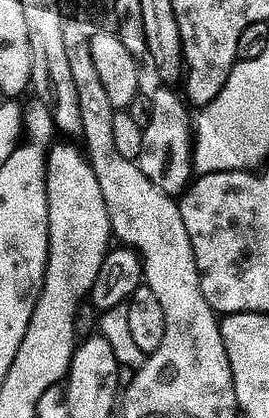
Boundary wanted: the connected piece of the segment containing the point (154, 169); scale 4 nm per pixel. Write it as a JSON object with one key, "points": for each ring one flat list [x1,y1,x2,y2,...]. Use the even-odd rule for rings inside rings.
{"points":[[159,86,158,89,155,91,152,91,151,98,153,100,153,114,151,115,151,124,147,127,147,129,144,130,144,136,143,136,143,149,142,153,140,155,139,160,137,161,140,170,147,176,148,180,151,180,152,184,155,186,158,186,159,189,163,190,164,193,167,193,169,196,172,196,174,198,180,197,187,189,192,181,193,178,193,155,192,155,192,149,193,149,193,116,191,113,191,116,189,114,190,109,186,107,184,99,182,98,182,95,175,91,172,87,169,86]]}

